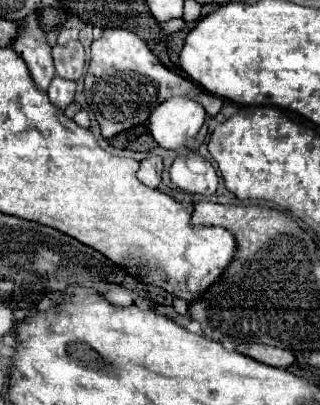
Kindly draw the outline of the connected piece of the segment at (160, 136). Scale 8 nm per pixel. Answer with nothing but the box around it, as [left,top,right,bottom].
[149,97,205,151]

